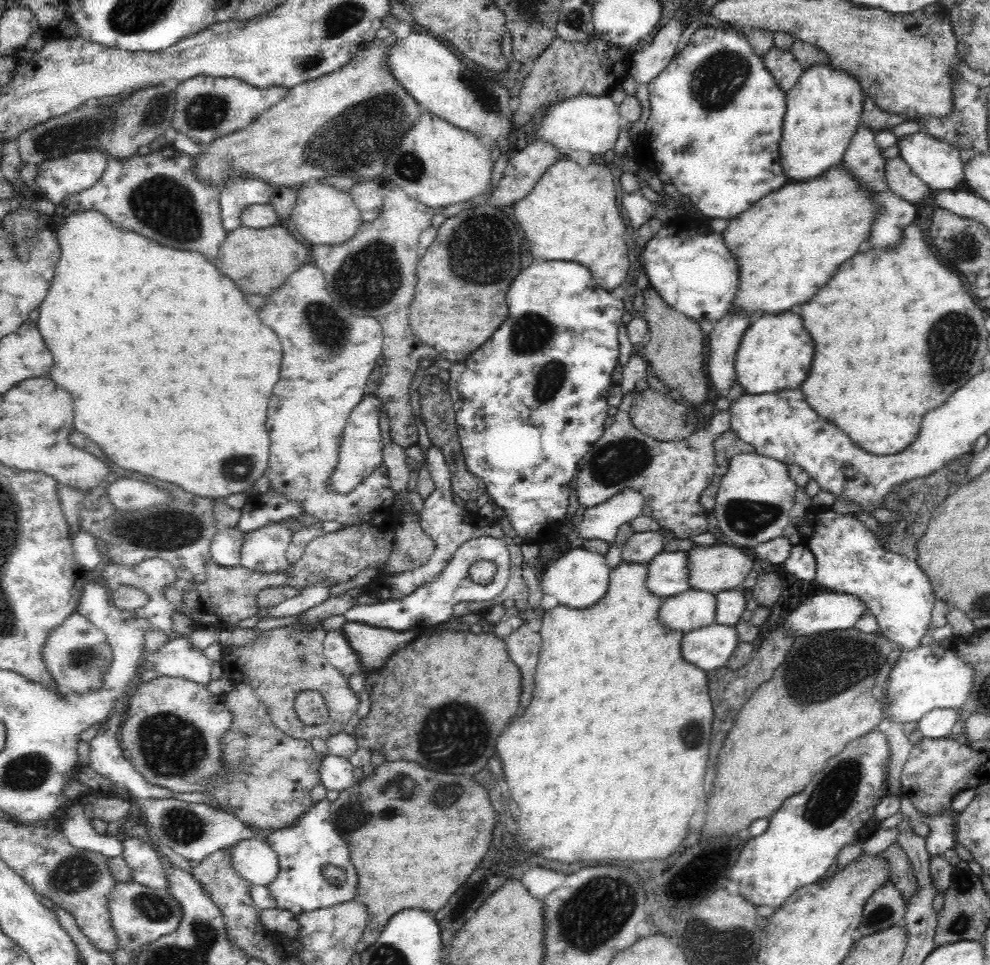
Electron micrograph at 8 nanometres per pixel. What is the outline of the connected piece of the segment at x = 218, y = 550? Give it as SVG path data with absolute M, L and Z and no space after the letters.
M236 526L219 528L210 545L211 558L226 568L232 568L240 562L240 546L243 533Z

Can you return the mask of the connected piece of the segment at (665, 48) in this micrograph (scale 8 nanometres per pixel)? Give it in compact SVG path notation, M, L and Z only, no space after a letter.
M678 20L666 23L655 35L648 48L633 52L629 64L629 75L638 84L649 84L668 66L687 23L684 24Z

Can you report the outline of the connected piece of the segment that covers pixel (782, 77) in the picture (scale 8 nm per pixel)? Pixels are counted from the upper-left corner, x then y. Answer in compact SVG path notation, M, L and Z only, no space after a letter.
M773 44L762 57L768 72L774 77L782 92L786 93L794 88L804 70L790 51L780 50Z

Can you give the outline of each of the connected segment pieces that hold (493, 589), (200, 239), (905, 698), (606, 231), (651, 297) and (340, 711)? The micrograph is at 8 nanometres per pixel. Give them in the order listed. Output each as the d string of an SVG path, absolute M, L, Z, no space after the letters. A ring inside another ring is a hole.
M486 535L471 538L457 548L447 567L429 583L400 600L385 599L374 605L358 604L344 613L345 620L368 624L376 628L395 631L415 630L422 633L430 628L436 628L438 624L453 620L452 608L458 602L486 602L486 600L496 598L506 588L509 581L510 565L511 554L503 540ZM480 560L494 562L497 567L494 580L488 585L474 583L468 574L471 565Z
M169 144L162 150L144 156L135 154L125 159L112 160L102 173L102 178L92 188L67 196L60 205L59 213L67 217L70 213L97 211L106 216L115 227L124 228L124 231L136 232L157 244L178 251L195 251L212 260L218 255L229 234L223 227L221 216L221 187L202 182L192 170L194 164L195 159L192 155L184 154Z
M936 644L920 645L903 652L892 672L888 672L888 704L884 708L885 718L892 717L894 721L905 723L920 721L927 712L938 708L959 711L970 698L971 685L974 680L973 667L956 656L953 648L945 649Z
M566 157L555 161L546 172L543 172L534 188L515 202L514 216L516 224L520 224L526 234L530 254L534 256L534 260L570 260L582 264L590 271L598 286L610 292L621 287L626 281L630 263L624 235L629 226L628 223L624 224L623 216L618 210L614 194L614 178L607 164L592 163L582 168Z
M650 287L641 290L644 298L642 317L649 326L649 334L643 345L649 370L652 376L662 380L669 390L676 390L690 404L700 404L707 398L708 384L704 376L704 339L705 333L699 323L690 317L670 308L664 299Z
M322 626L309 627L280 627L265 630L259 638L251 645L245 647L223 647L221 654L221 664L223 674L233 684L236 682L245 682L252 686L256 692L256 697L260 703L266 705L270 712L272 723L289 737L297 737L298 740L306 739L308 741L319 737L326 740L335 734L342 732L348 722L353 722L357 711L359 710L360 698L349 688L348 679L339 673L339 670L325 657L323 653L323 642L326 631ZM301 690L317 690L325 700L328 709L328 720L320 726L306 726L297 718L294 710L294 699Z

